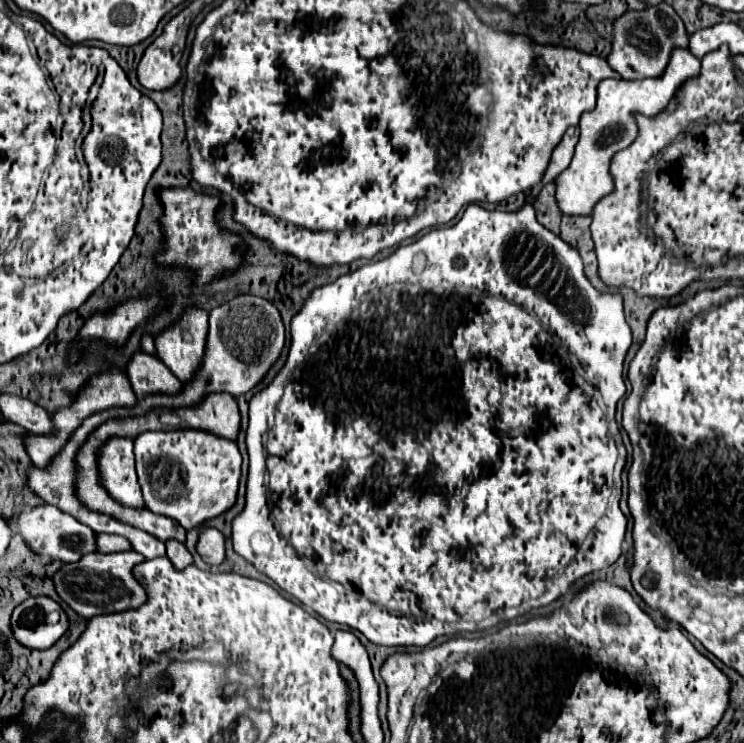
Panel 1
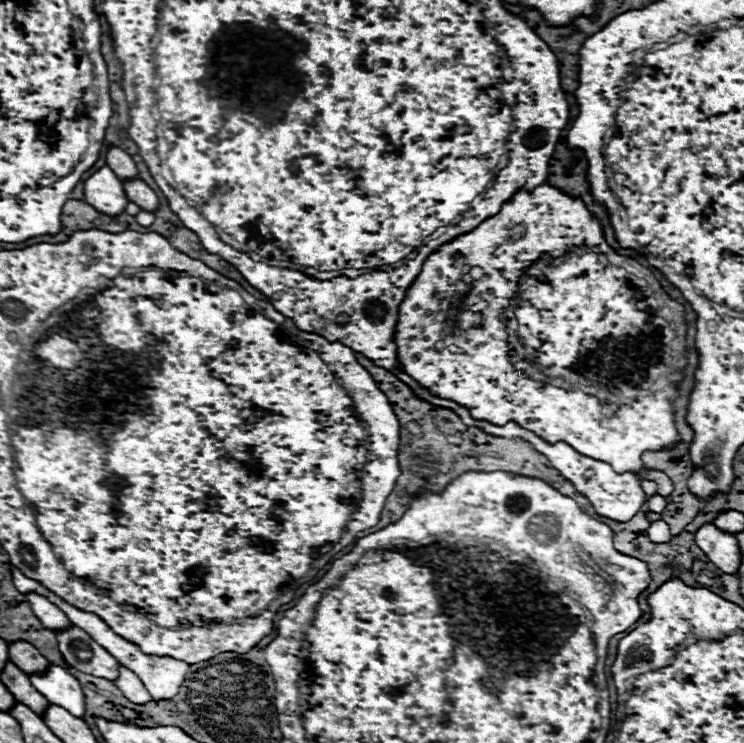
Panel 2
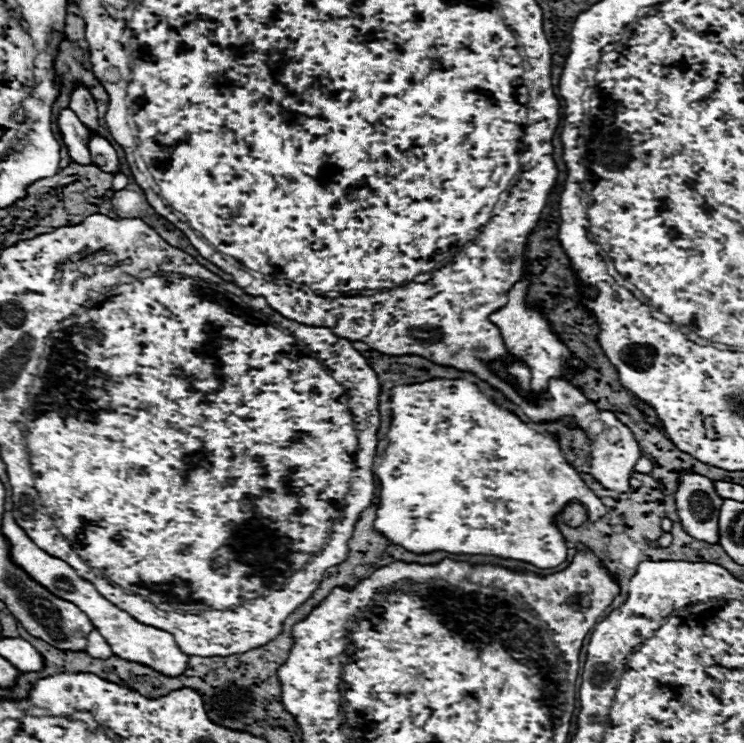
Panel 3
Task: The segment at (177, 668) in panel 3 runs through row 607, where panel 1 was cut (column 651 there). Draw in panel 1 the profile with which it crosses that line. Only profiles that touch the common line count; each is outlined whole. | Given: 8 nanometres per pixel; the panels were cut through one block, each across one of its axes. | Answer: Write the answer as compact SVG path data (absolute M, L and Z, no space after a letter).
M676 46L670 52L664 74L656 78L642 78L642 80L606 78L598 84L598 104L592 112L584 112L580 118L580 140L576 144L572 162L554 180L556 204L562 214L588 216L592 212L592 206L604 194L612 192L612 176L608 174L608 166L612 154L632 144L632 140L636 138L636 122L632 118L632 112L656 116L676 94L676 86L680 86L684 78L692 78L692 74L698 74L698 70L700 70L700 60L690 52L690 48Z

